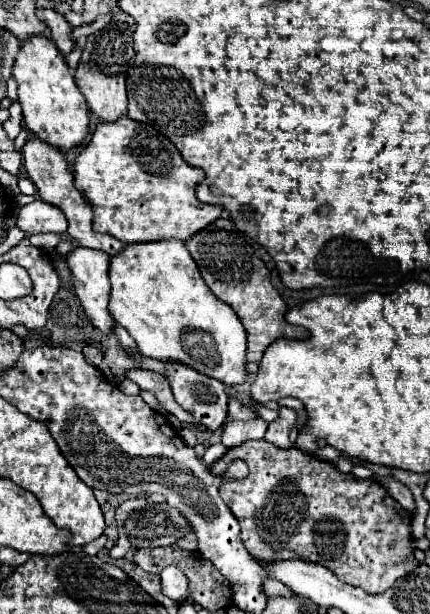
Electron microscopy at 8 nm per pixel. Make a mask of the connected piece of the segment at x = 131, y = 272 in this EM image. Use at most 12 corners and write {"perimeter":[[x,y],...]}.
{"perimeter":[[182,241],[124,245],[110,315],[226,385],[246,331]]}

